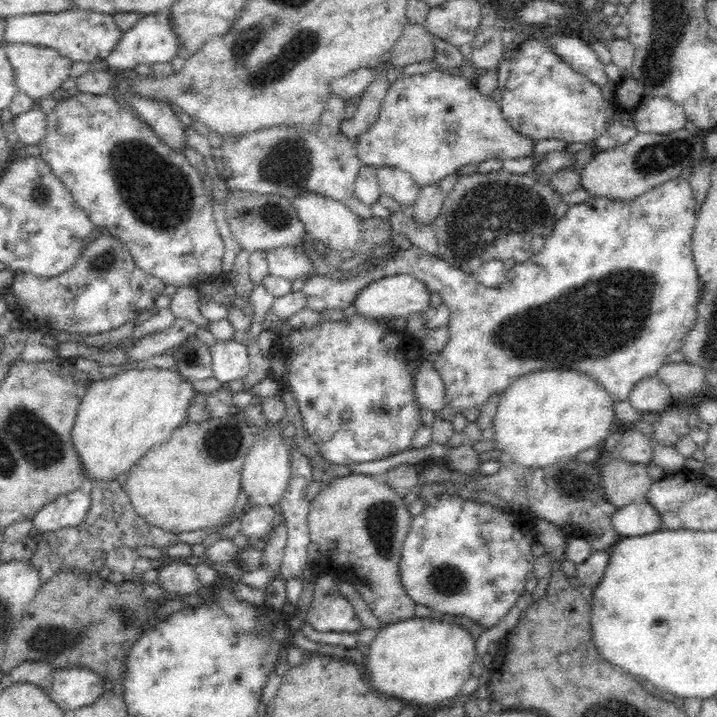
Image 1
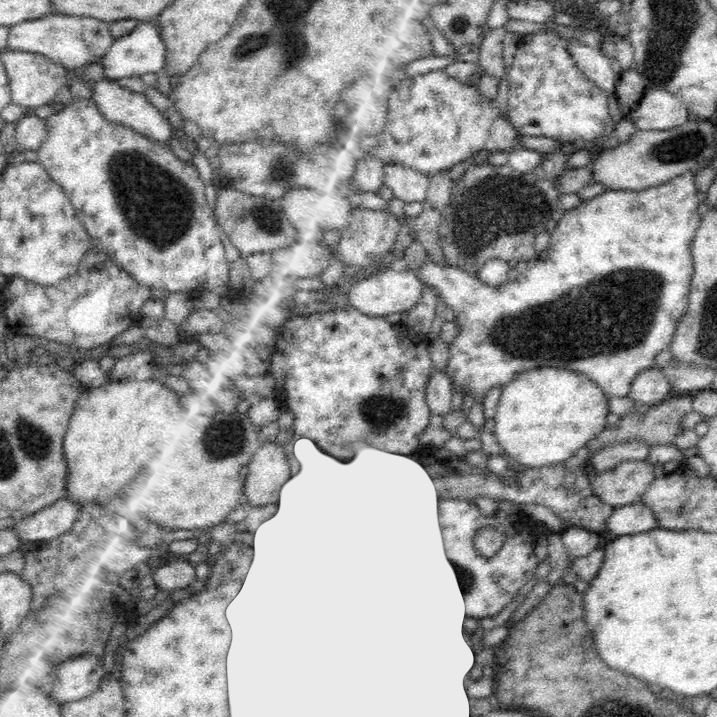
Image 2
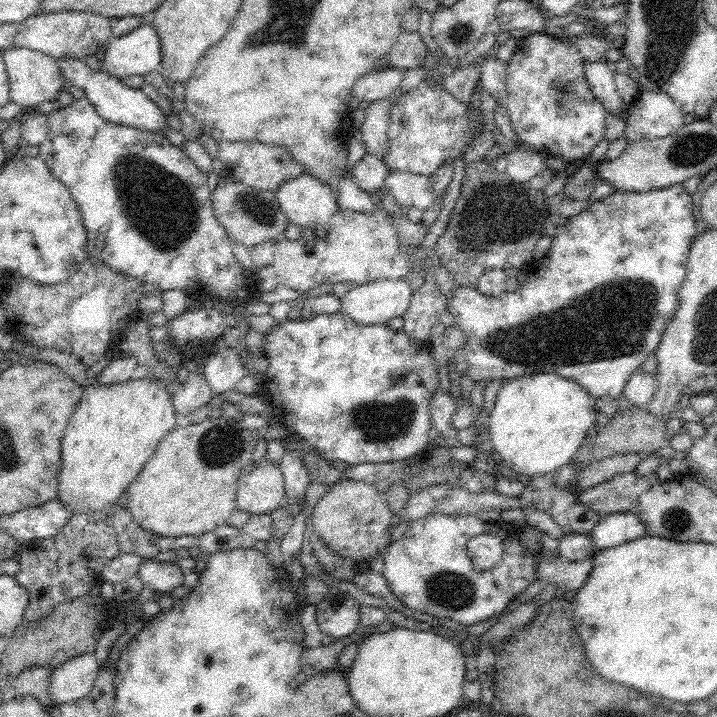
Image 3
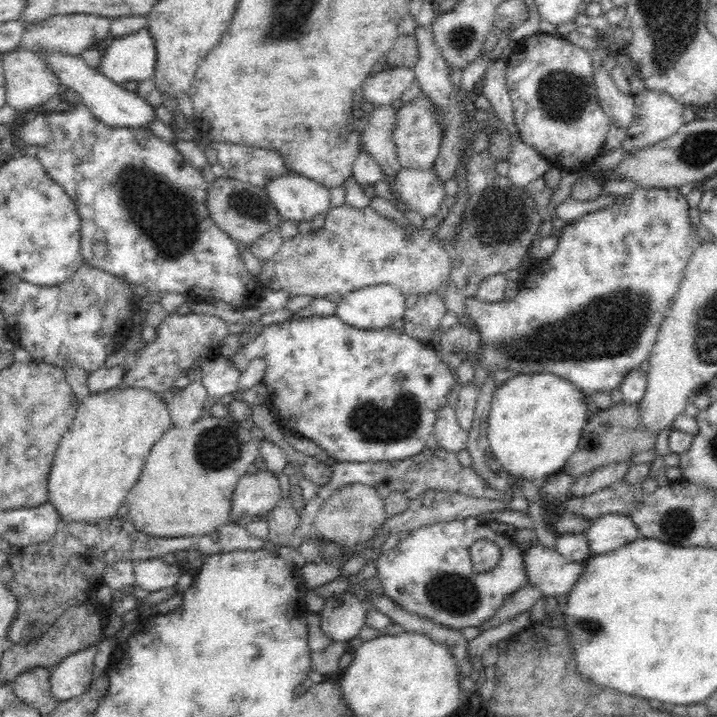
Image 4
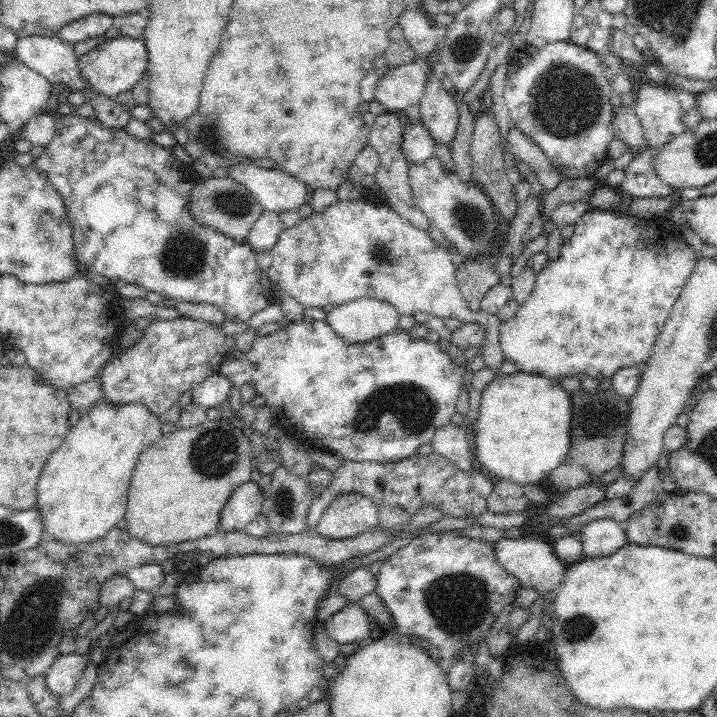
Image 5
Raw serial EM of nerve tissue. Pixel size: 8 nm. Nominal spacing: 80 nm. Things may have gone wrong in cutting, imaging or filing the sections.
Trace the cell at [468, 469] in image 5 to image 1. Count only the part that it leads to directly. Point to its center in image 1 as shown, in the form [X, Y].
[429, 389]

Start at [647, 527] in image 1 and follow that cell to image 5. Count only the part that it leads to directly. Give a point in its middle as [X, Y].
[599, 539]

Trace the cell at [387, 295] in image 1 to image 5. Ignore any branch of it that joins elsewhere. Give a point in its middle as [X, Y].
[360, 321]

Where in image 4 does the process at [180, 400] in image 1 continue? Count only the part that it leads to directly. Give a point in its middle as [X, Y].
[99, 462]

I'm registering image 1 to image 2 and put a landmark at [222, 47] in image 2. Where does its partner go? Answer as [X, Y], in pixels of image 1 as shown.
[225, 42]

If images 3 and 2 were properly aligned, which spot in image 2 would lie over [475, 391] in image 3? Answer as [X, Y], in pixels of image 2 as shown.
[478, 386]

